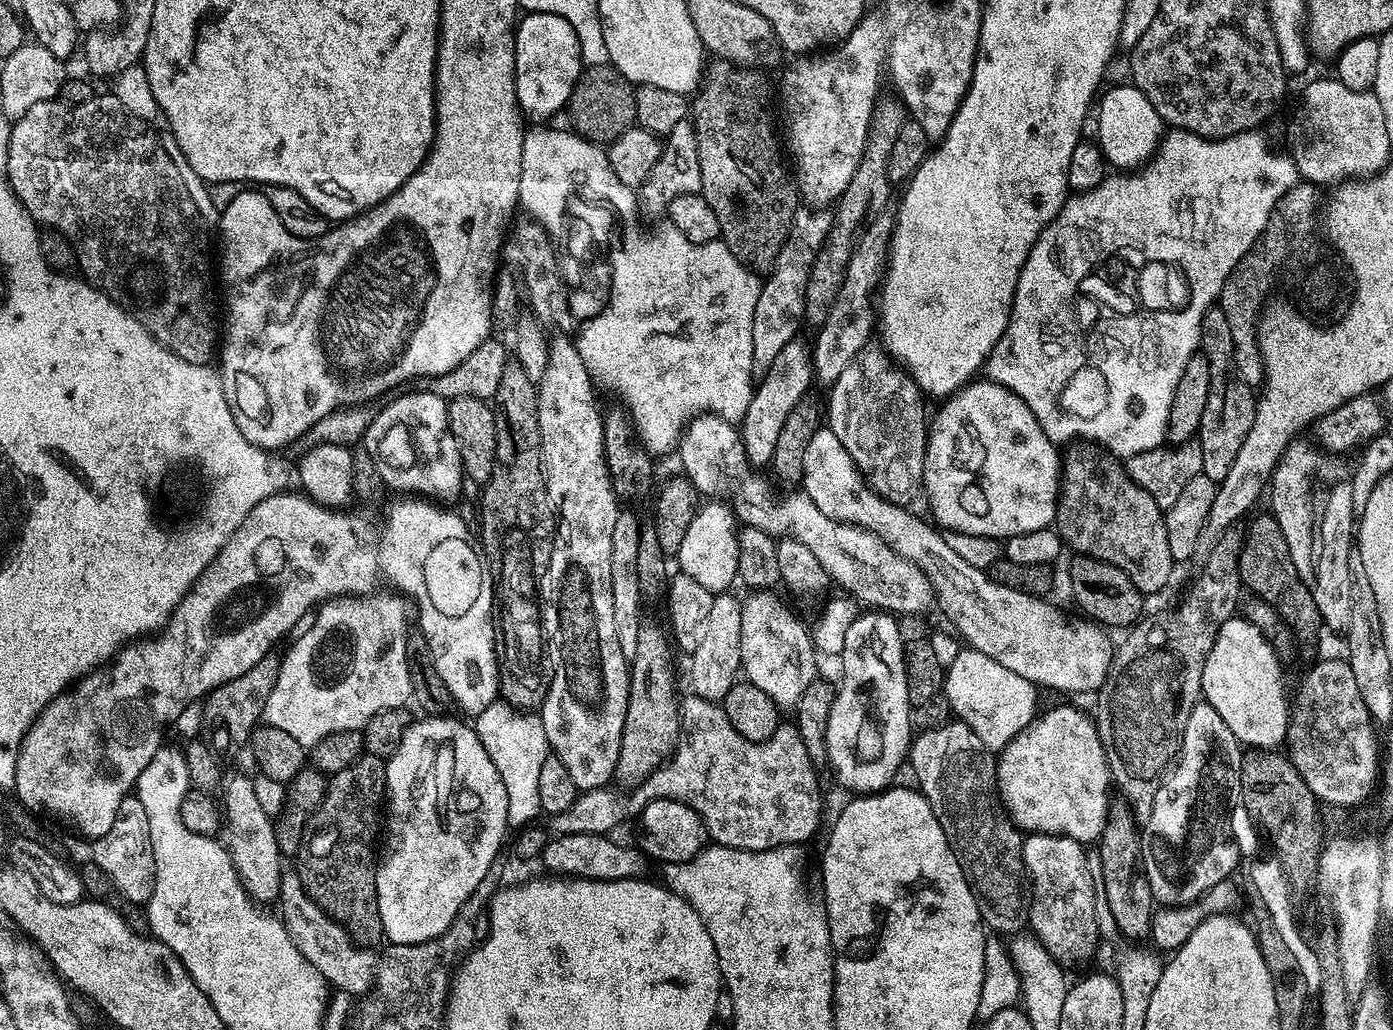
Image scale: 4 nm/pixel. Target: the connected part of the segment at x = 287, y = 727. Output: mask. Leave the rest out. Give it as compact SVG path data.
M372 595L338 596L319 607L319 610L315 613L315 616L317 615L316 621L293 642L292 649L288 653L283 653L276 685L270 691L268 699L266 699L266 706L263 712L262 720L267 727L277 728L285 734L290 734L290 738L294 738L294 742L298 742L306 750L311 750L315 744L322 742L322 738L326 738L326 734L334 734L338 730L363 729L364 724L370 722L370 718L374 718L374 714L378 714L382 710L405 707L413 699L410 670L406 660L406 640L410 631L410 625L404 621L404 608L392 596Z

